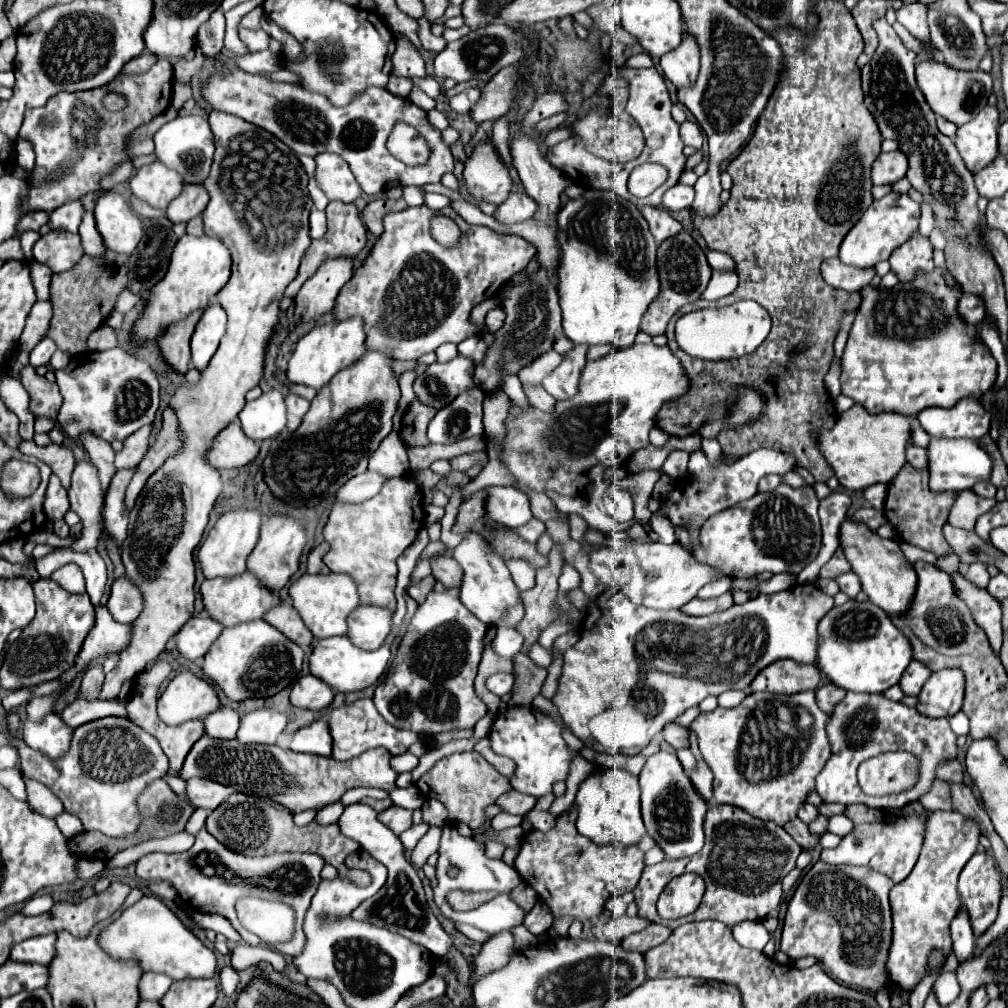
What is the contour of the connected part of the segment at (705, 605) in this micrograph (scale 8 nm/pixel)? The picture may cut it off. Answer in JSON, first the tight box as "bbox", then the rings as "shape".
{"bbox":[680,592,734,616],"shape":[[[726,592],[722,596],[716,596],[716,598],[708,598],[708,600],[702,600],[702,598],[692,598],[688,604],[684,604],[684,608],[680,608],[684,614],[688,616],[708,616],[708,614],[714,614],[714,612],[722,612],[726,608],[730,608],[734,602],[732,602],[732,594]]]}

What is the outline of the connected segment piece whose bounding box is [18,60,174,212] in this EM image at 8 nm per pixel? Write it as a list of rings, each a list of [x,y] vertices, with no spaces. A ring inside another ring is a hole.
[[[158,60],[144,74],[126,74],[92,90],[60,92],[44,106],[28,110],[18,132],[18,136],[26,136],[36,152],[36,168],[30,176],[26,176],[30,186],[24,206],[26,212],[52,212],[66,202],[80,200],[84,194],[100,190],[100,178],[124,160],[126,134],[130,134],[136,126],[150,122],[170,106],[172,80],[172,64],[168,60]],[[108,92],[120,92],[126,96],[128,106],[122,112],[108,112],[102,108],[102,96]]]

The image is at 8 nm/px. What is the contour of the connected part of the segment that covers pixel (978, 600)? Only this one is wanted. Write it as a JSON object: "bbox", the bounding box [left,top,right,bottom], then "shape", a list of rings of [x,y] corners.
{"bbox":[952,574,1002,652],"shape":[[[960,574],[952,576],[956,594],[968,604],[968,608],[972,610],[972,616],[976,620],[976,624],[980,624],[994,648],[994,652],[1000,652],[1002,646],[1002,626],[1000,626],[1000,618],[1002,618],[1002,610],[1000,610],[1000,602],[990,596],[986,590],[972,586],[970,582],[966,582]]]}

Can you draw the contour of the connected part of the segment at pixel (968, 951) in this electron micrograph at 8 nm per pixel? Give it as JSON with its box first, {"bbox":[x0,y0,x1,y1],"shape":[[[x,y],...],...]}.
{"bbox":[950,908,974,962],"shape":[[[960,908],[956,918],[952,920],[950,932],[952,932],[954,952],[956,952],[958,960],[960,962],[968,960],[974,954],[974,932],[972,932],[970,916],[968,916],[968,912],[964,912],[964,908]]]}

